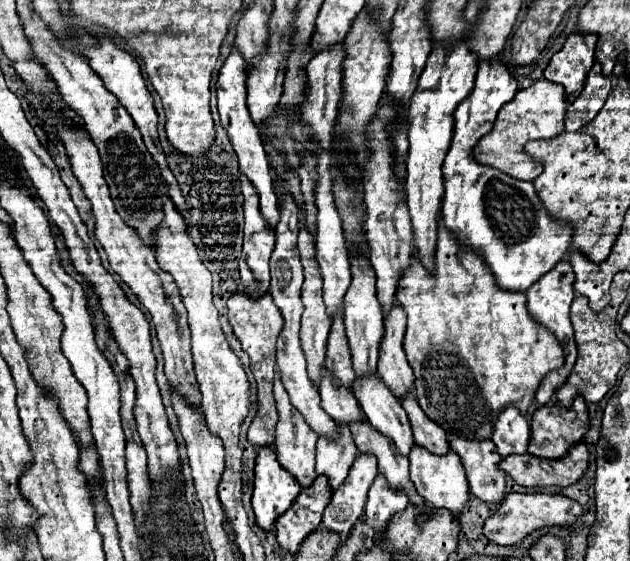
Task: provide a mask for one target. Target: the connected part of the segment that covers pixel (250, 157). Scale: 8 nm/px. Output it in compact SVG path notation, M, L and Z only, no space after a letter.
M233 50L229 54L229 58L225 60L225 64L219 70L219 78L217 78L217 106L219 106L219 114L221 114L221 124L233 144L233 150L239 158L239 170L249 178L249 182L257 188L259 194L259 208L261 214L265 216L265 220L269 220L269 226L275 228L275 224L279 222L279 204L277 204L277 196L273 190L273 176L269 170L269 160L267 154L263 150L263 142L259 136L259 128L253 124L249 112L247 112L247 88L245 88L245 60L243 56Z

